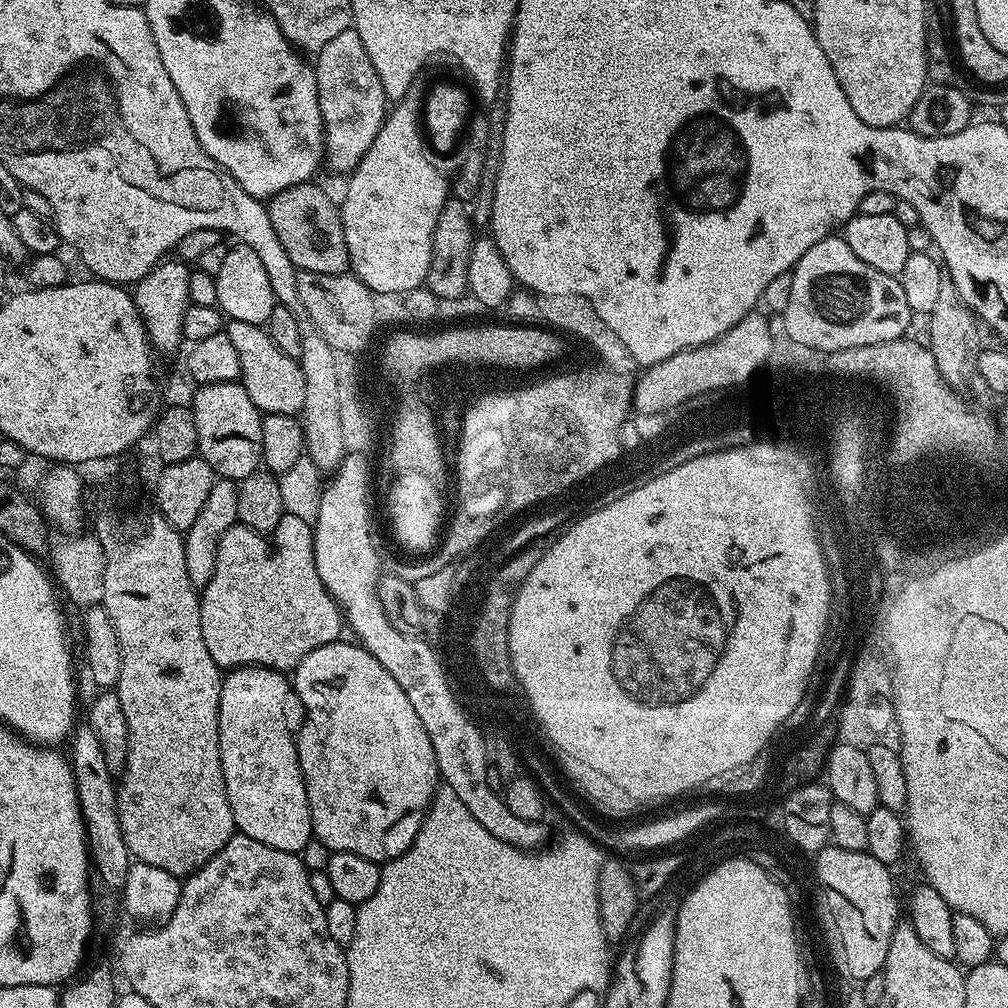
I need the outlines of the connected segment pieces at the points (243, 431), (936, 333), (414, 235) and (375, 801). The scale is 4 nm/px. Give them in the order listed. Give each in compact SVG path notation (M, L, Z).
M222 382L221 384L201 384L195 389L190 407L194 414L194 426L198 426L198 455L211 466L217 477L240 481L246 474L254 474L262 464L262 422L264 416L250 402L243 384Z
M947 274L942 278L940 291L937 297L937 305L928 314L928 347L934 354L934 360L938 370L950 386L960 388L970 378L976 376L977 360L984 348L984 342L980 336L981 327L979 321L962 303L957 287Z
M415 95L403 96L401 100L395 101L391 105L390 111L384 117L382 130L378 130L378 138L370 142L370 150L358 162L358 166L347 177L348 189L344 192L344 202L339 205L341 220L344 223L346 246L349 250L349 260L351 271L365 284L373 294L380 292L397 292L403 294L421 287L428 279L428 267L430 266L430 254L432 253L432 235L434 234L434 222L438 222L438 214L442 214L444 204L450 198L450 184L444 181L444 176L428 161L429 153L426 151L426 140L422 135L422 104L419 99L415 100Z
M337 642L318 646L318 650L310 650L306 658L294 670L294 696L300 699L300 704L304 707L304 721L298 724L298 735L295 737L296 753L300 763L300 772L304 775L304 785L306 786L306 798L310 806L310 818L312 819L312 835L315 839L321 840L328 847L329 853L349 852L358 854L362 858L380 856L380 836L384 836L384 828L400 816L400 812L408 812L408 808L416 808L416 804L431 803L432 797L436 795L436 789L441 783L438 762L434 758L434 746L430 746L430 734L422 726L418 718L418 713L414 711L414 706L410 706L410 698L406 698L406 693L390 674L369 652L360 647L359 643L344 644Z

